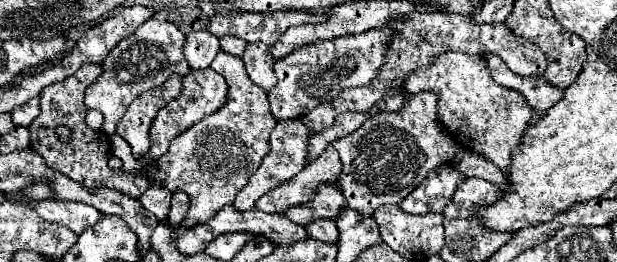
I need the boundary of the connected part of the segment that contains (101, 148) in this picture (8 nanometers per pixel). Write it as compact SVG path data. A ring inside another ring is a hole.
M87 64L81 66L73 76L69 76L63 82L55 82L51 86L47 86L39 96L41 96L41 114L33 120L33 126L29 126L31 132L31 148L41 154L41 158L45 160L45 164L51 170L57 170L61 174L65 174L67 178L81 182L85 188L97 188L97 186L113 186L115 190L121 190L127 196L139 198L151 184L147 178L143 176L133 176L133 174L113 174L107 166L109 160L109 138L105 138L105 132L101 130L91 130L85 124L85 114L87 114L87 106L83 102L85 96L85 88L91 86L99 76L103 74L101 64ZM57 126L69 126L73 130L73 138L71 142L61 142L55 134Z

